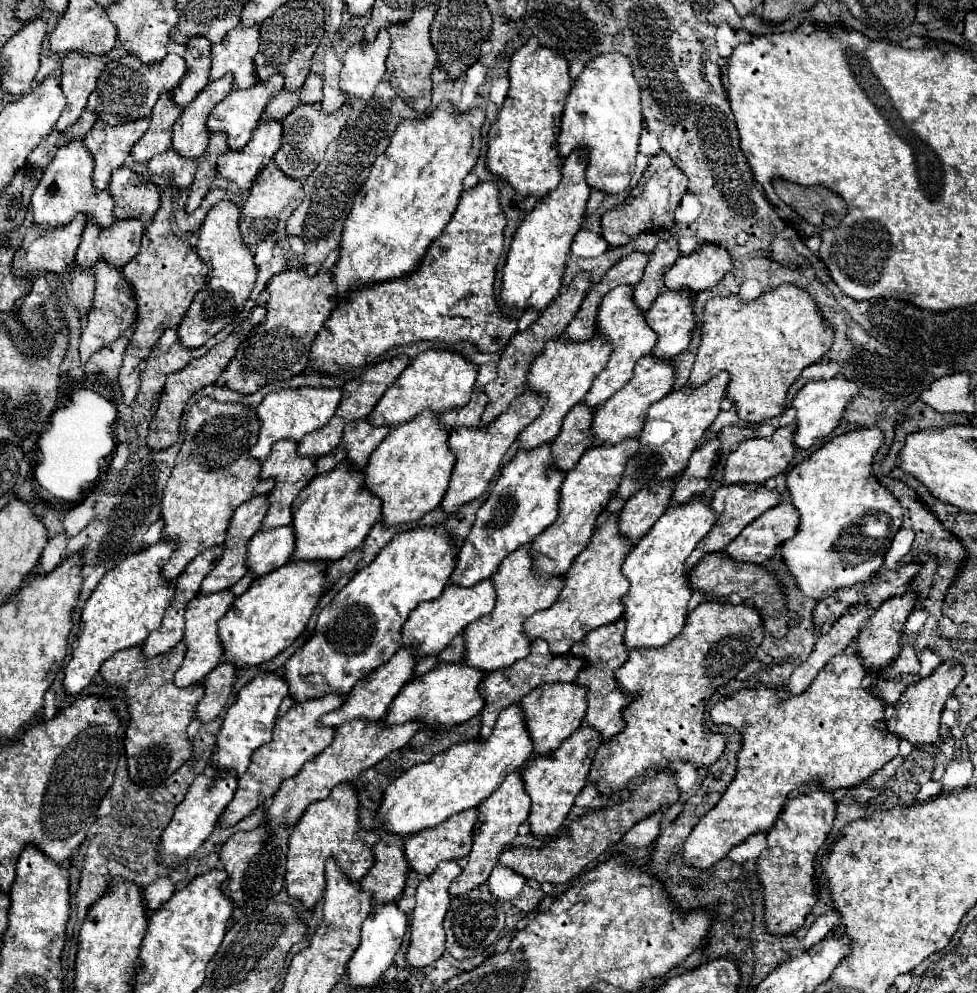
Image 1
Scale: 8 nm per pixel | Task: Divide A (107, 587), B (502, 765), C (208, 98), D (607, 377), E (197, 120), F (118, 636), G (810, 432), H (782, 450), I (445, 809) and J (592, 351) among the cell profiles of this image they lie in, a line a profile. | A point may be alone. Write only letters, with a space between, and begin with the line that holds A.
A F
B I
C E
D
G
H
J

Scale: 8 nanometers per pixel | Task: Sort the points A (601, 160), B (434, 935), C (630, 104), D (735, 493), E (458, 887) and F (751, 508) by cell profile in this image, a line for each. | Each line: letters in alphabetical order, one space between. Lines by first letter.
A C
B
D F
E

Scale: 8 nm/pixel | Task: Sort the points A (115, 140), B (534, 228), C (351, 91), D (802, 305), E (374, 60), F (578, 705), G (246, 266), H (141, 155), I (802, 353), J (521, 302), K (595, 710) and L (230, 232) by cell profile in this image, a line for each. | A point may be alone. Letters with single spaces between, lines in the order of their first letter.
A
B J
C E
D I
F
G L
H
K

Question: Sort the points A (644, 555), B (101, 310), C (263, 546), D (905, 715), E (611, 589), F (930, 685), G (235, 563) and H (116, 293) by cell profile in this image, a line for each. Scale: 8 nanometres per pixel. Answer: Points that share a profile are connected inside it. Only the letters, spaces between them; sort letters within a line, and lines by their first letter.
A
B H
C
D F
E
G

